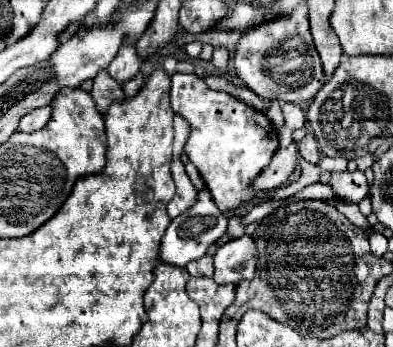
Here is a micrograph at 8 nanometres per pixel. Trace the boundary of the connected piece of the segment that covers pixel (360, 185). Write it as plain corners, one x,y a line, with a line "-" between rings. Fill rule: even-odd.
361,170
333,172
329,184
335,188
339,198
349,200
349,202
361,202
369,192
367,178
365,178
365,174

